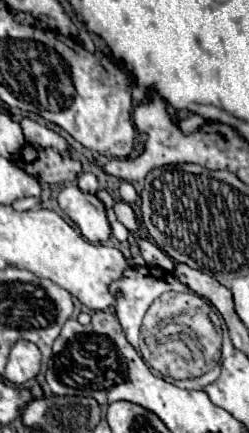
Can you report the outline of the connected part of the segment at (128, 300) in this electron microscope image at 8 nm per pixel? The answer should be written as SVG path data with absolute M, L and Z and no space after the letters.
M137 266L137 268L129 268L129 272L125 272L125 276L113 284L113 294L119 294L119 300L117 300L117 318L123 326L123 332L127 334L127 340L139 348L139 328L141 328L141 320L145 316L145 312L149 310L149 306L153 304L155 298L159 298L163 292L169 292L169 290L177 292L185 292L189 289L183 286L179 280L173 280L171 274L167 274L165 270L161 268L147 268L147 266Z

